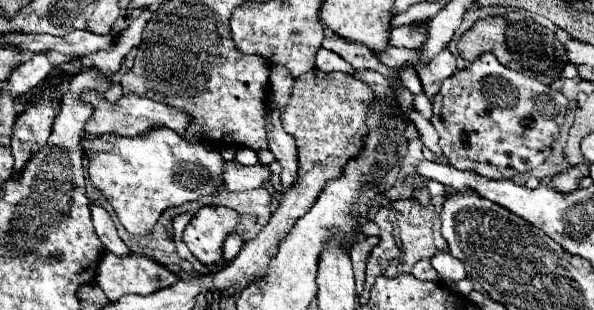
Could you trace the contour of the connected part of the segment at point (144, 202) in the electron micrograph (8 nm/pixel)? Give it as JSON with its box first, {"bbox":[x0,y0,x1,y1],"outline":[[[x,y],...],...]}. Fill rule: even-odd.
{"bbox":[81,127,223,235],"outline":[[[165,127],[151,129],[137,137],[97,135],[81,141],[89,159],[89,181],[111,203],[119,223],[131,235],[147,235],[169,207],[179,207],[223,187],[223,157],[201,143],[181,141],[181,137]]]}

